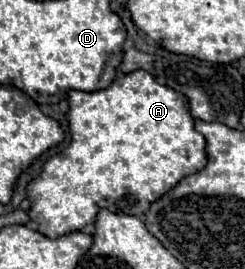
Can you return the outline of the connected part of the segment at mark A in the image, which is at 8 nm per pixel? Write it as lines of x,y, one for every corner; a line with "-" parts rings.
144,70
118,76
108,88
98,92
70,90
68,104
70,144
60,156
48,158
42,164
40,174
26,186
30,200
28,216
38,224
38,232
46,238
60,238
68,232
80,230
86,224
92,224
100,208
108,208
116,214
142,216
156,198
166,194
184,176
206,166
206,140
194,130
192,116
186,108
186,98
180,92
160,86

